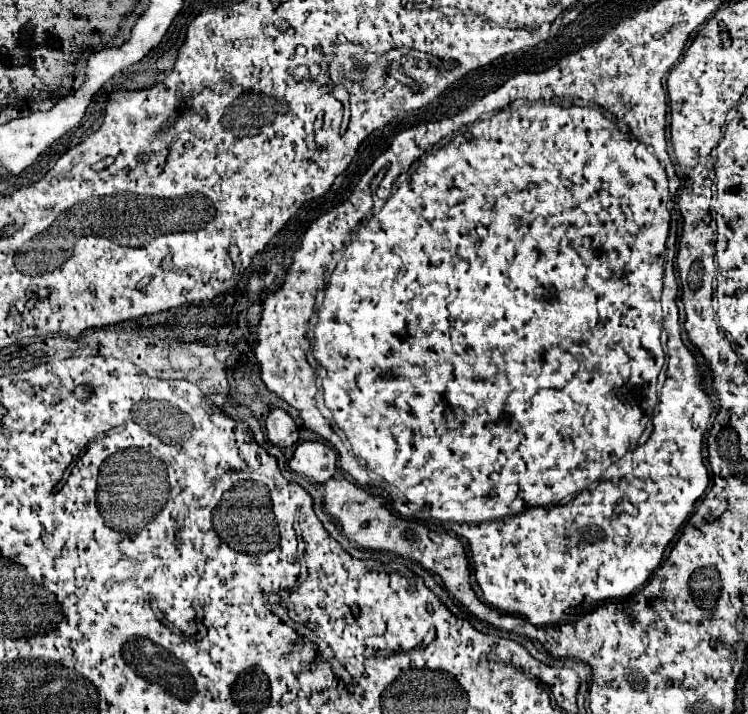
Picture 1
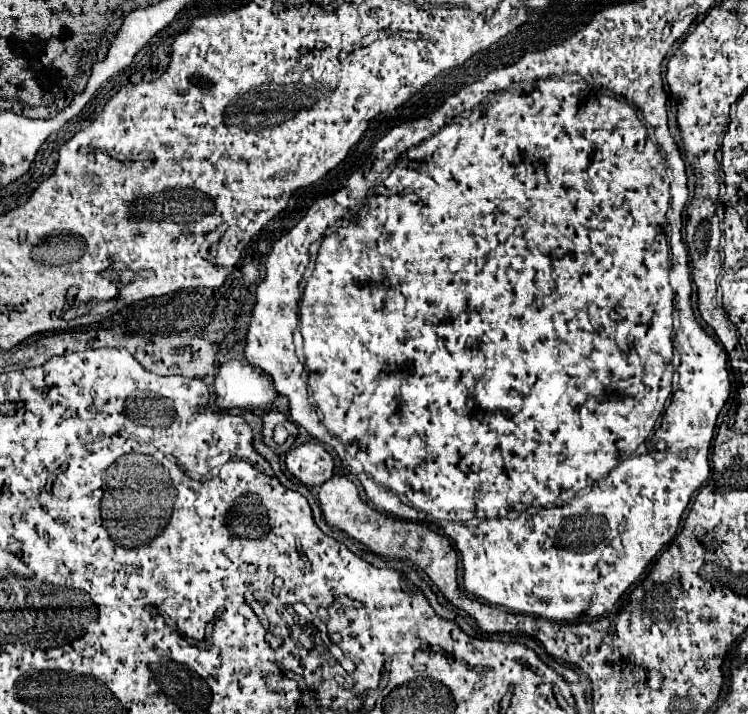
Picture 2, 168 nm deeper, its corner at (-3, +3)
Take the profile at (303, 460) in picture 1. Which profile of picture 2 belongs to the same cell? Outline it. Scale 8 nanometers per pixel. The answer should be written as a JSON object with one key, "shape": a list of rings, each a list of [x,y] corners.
{"shape":[[[308,442],[286,454],[286,470],[306,486],[320,486],[332,476],[334,460],[320,444]]]}

